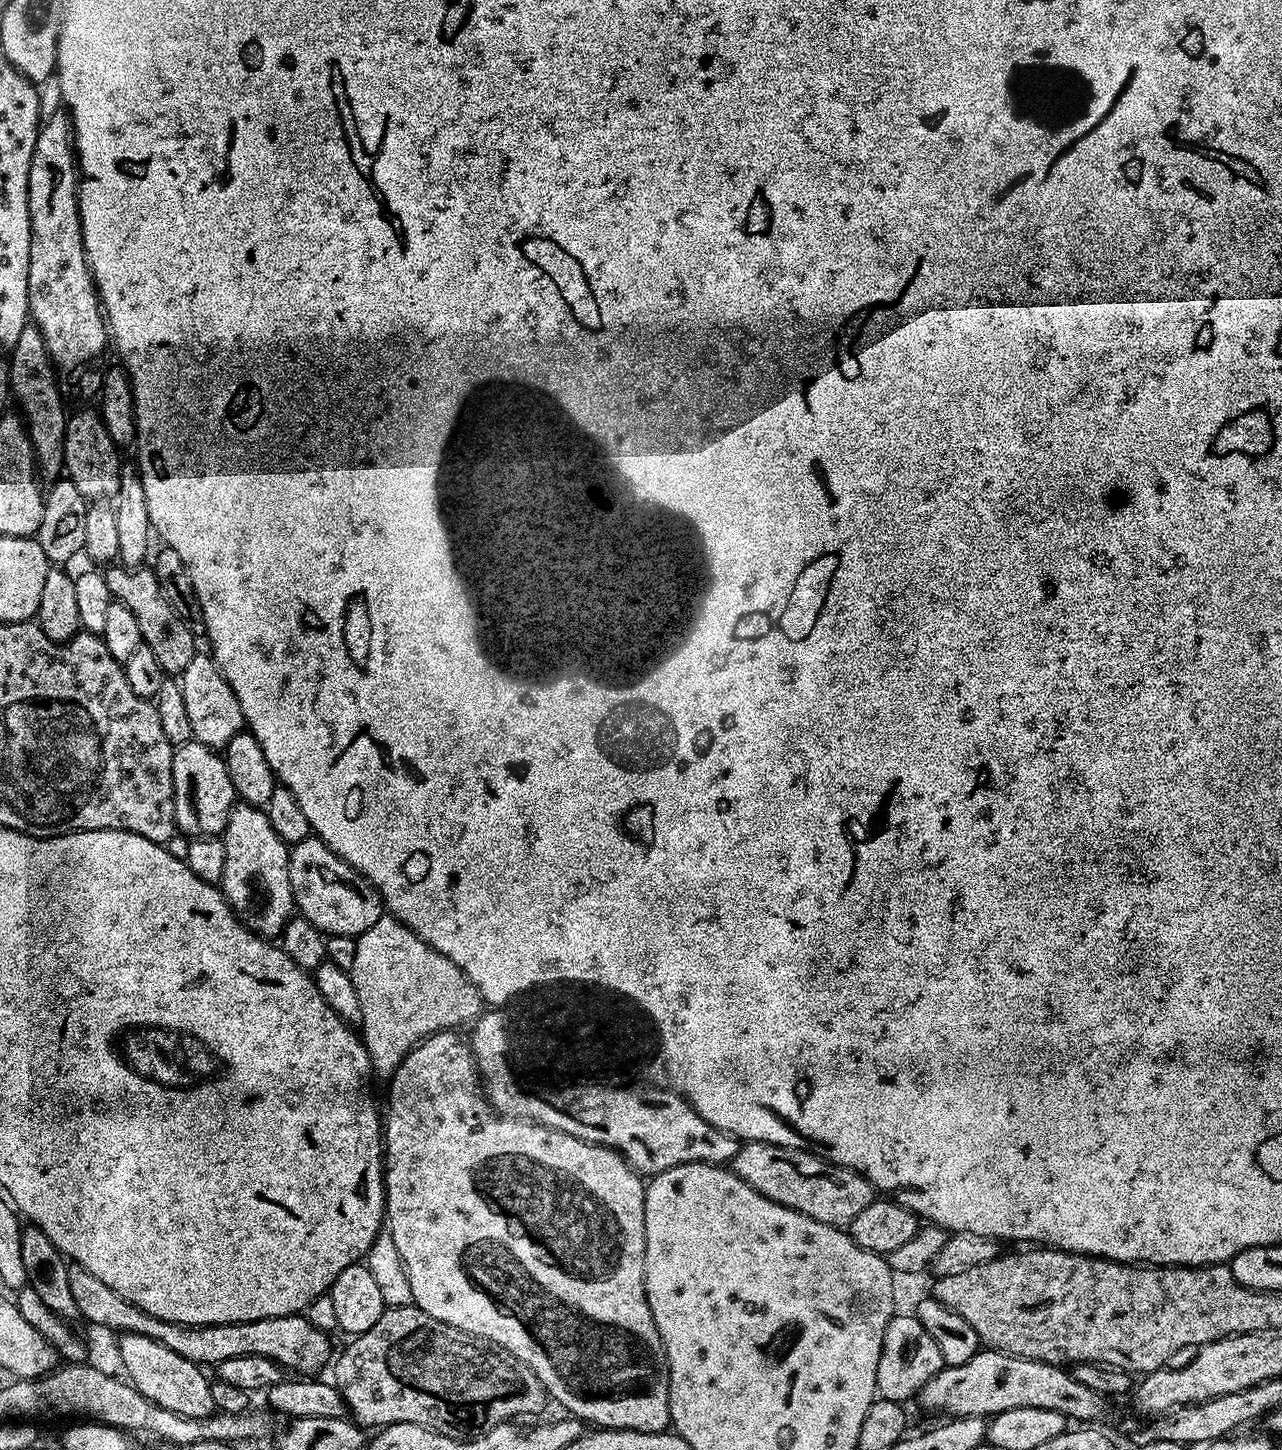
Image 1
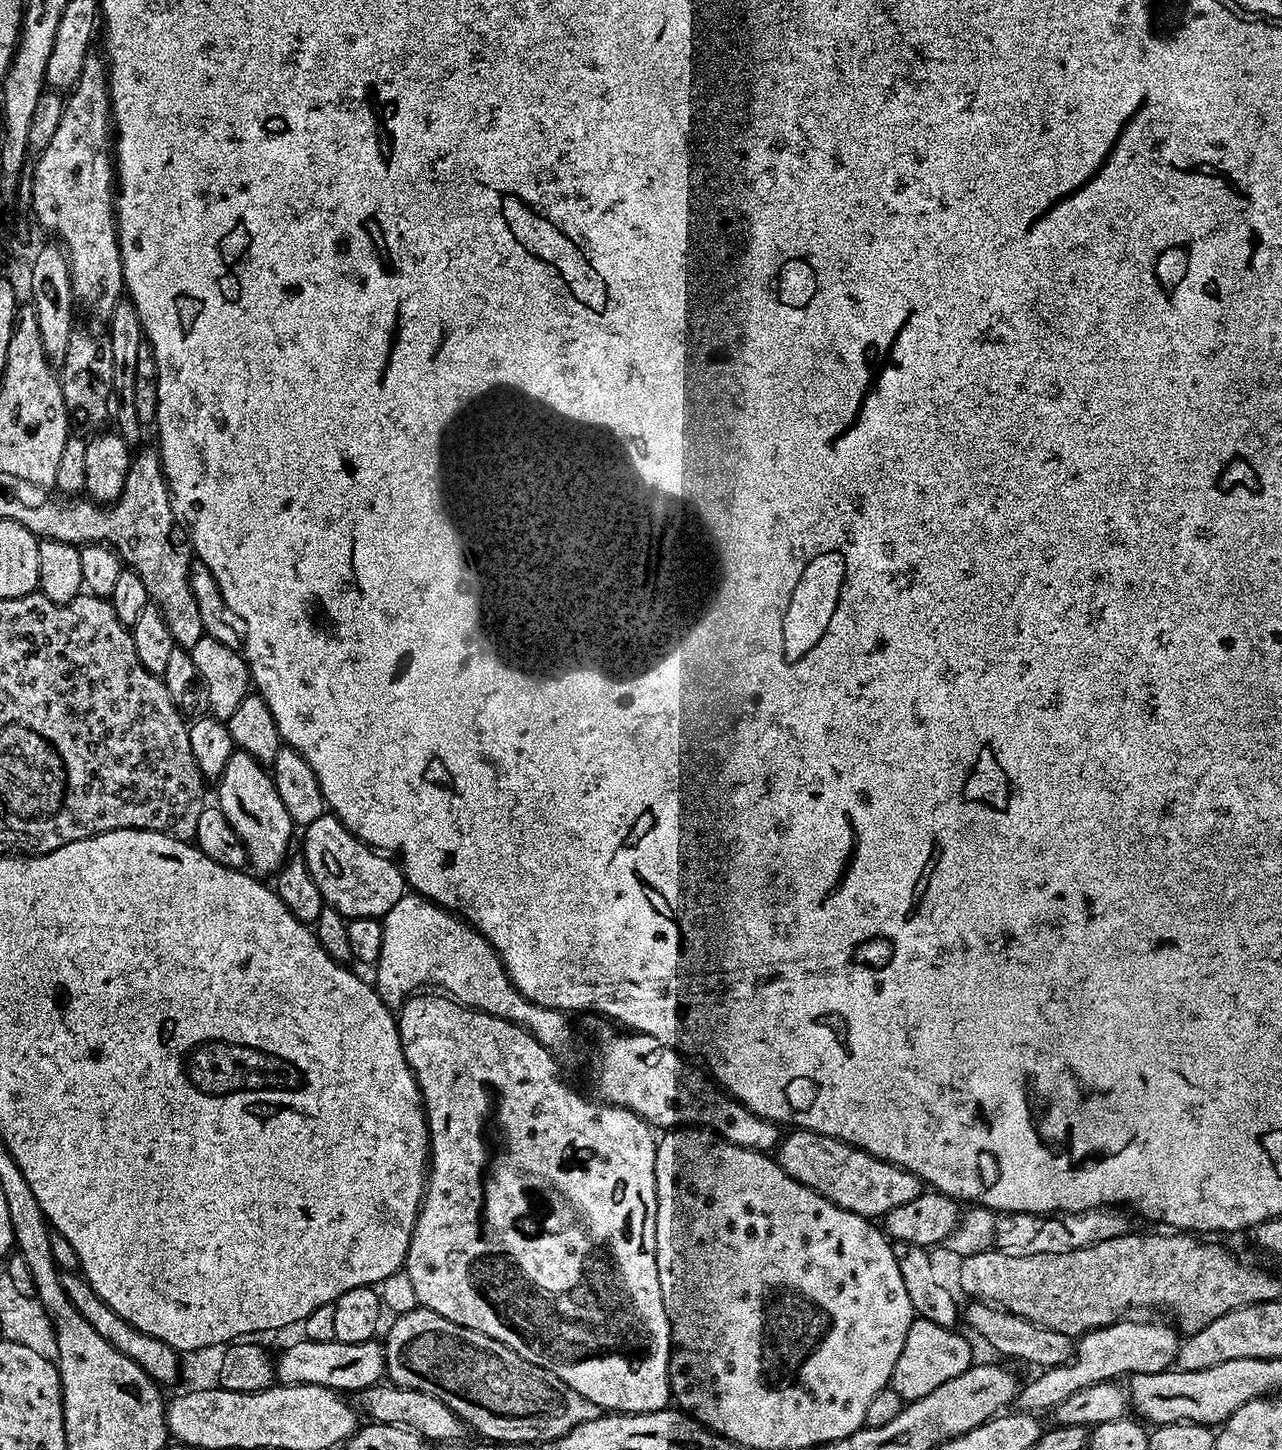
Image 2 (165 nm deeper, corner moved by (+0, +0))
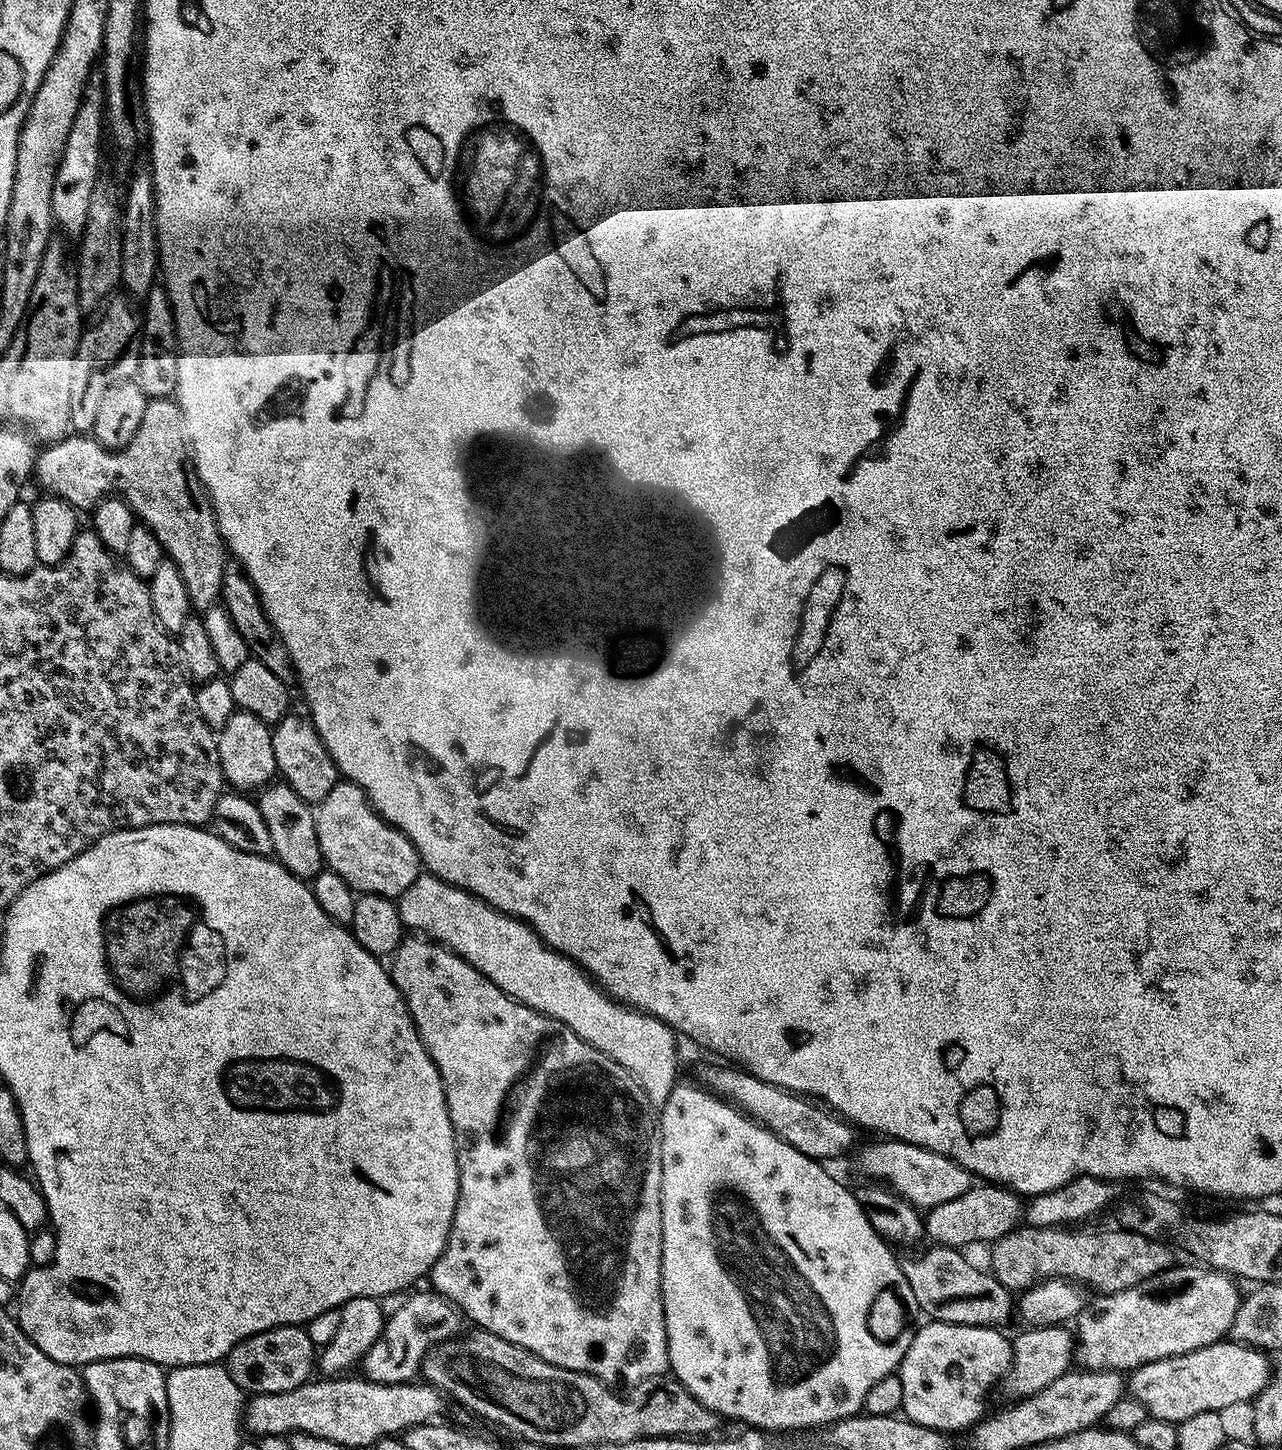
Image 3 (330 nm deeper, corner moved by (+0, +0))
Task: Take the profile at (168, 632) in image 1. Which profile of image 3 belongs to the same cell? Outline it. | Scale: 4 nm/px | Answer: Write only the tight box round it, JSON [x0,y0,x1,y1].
[34,415,226,614]

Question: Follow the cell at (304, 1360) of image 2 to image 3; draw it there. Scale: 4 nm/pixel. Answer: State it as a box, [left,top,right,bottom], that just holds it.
[363,1290,466,1384]

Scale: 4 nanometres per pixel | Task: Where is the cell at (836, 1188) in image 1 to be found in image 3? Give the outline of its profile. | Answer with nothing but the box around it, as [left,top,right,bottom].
[855,1138,974,1210]

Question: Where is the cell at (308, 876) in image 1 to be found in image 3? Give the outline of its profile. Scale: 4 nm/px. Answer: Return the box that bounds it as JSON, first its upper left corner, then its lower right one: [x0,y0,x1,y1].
[314,779,422,898]

